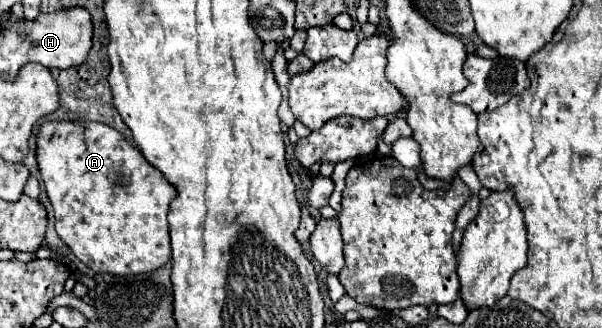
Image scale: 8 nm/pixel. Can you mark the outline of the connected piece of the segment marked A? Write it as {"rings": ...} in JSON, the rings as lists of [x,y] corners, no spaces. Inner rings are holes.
{"rings":[[[91,120],[45,122],[37,132],[37,164],[55,212],[55,230],[59,238],[93,272],[115,276],[141,274],[157,270],[171,258],[167,212],[171,198],[175,198],[175,190],[115,128]]]}

